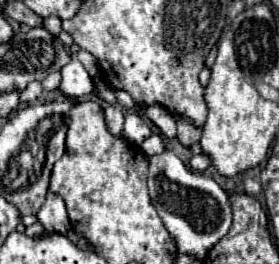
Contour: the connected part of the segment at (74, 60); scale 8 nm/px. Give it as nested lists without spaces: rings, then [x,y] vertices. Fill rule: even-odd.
[[[73,43],[70,49],[71,61],[61,69],[61,91],[67,97],[83,97],[93,91],[93,79],[79,61],[80,47]]]

